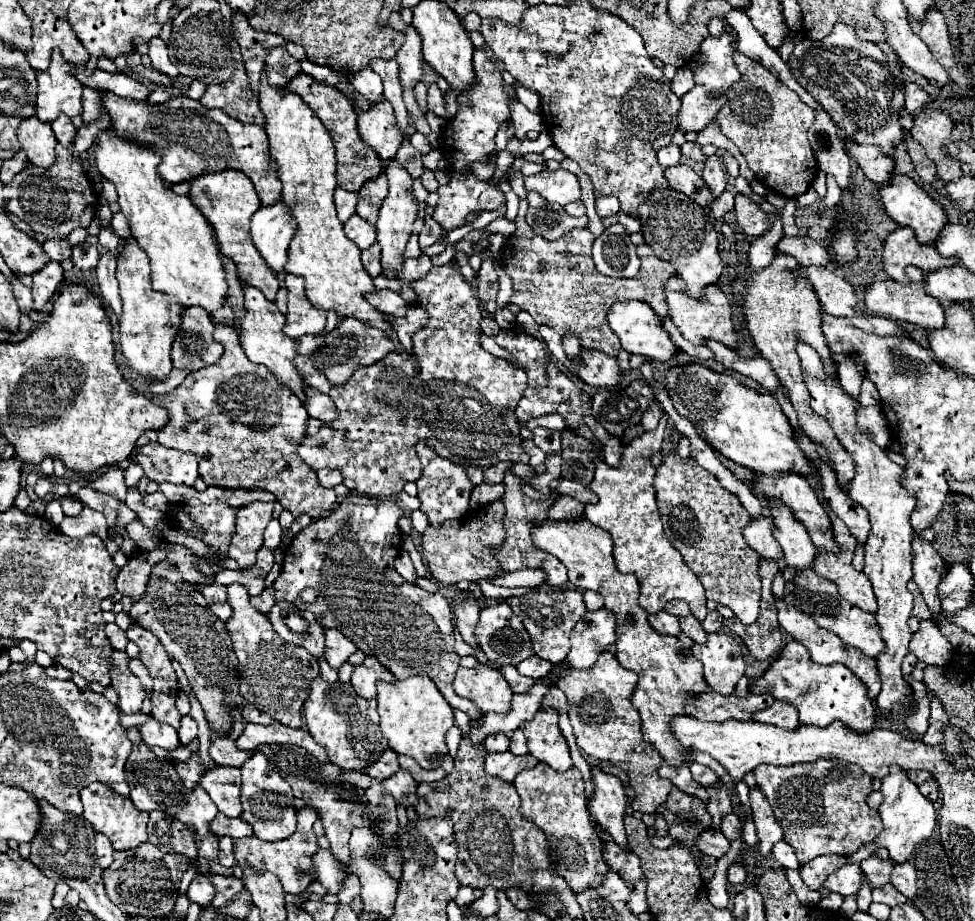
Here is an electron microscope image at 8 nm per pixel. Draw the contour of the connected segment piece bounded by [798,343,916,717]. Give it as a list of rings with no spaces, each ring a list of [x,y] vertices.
[[[798,343],[798,355],[802,361],[802,371],[804,371],[804,381],[806,387],[812,395],[812,409],[822,415],[830,427],[834,429],[838,441],[844,445],[844,449],[852,455],[856,463],[856,477],[852,479],[848,497],[862,505],[870,513],[870,537],[866,543],[866,557],[864,557],[864,573],[868,575],[874,595],[878,599],[878,611],[876,611],[876,621],[882,629],[882,639],[886,641],[886,651],[878,655],[878,671],[882,679],[882,691],[876,697],[878,707],[880,707],[880,717],[886,717],[892,709],[894,703],[908,703],[908,685],[902,675],[902,659],[908,653],[908,643],[912,639],[912,631],[908,627],[908,617],[912,615],[912,603],[914,595],[906,589],[906,583],[912,577],[912,553],[910,553],[910,541],[914,535],[914,529],[910,527],[910,513],[916,507],[916,499],[912,493],[908,493],[900,485],[902,477],[902,467],[890,461],[876,443],[872,443],[868,437],[864,437],[858,427],[856,427],[856,403],[850,395],[844,393],[840,383],[836,379],[830,379],[824,373],[822,361],[814,349],[810,349],[806,343]]]

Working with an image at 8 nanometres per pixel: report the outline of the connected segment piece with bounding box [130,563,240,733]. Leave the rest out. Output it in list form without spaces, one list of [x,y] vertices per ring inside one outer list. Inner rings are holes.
[[[156,563],[146,595],[132,603],[130,615],[136,623],[150,629],[160,639],[166,653],[182,665],[188,681],[192,683],[192,691],[196,693],[206,719],[210,721],[210,729],[228,733],[232,725],[232,711],[238,703],[236,697],[240,695],[236,657],[228,631],[222,627],[222,621],[208,611],[204,595],[190,587],[190,583],[182,583],[176,567],[170,567],[170,563]]]

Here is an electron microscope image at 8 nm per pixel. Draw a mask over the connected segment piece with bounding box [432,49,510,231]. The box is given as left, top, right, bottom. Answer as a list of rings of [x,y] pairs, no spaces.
[[[482,49],[474,51],[472,62],[476,74],[476,83],[470,90],[458,96],[458,110],[453,118],[454,120],[446,125],[446,129],[440,135],[442,151],[446,155],[448,169],[450,169],[450,173],[448,173],[450,181],[448,181],[448,185],[438,187],[440,199],[438,199],[438,205],[434,207],[432,217],[442,225],[444,231],[462,227],[470,213],[478,213],[478,211],[486,211],[486,209],[498,209],[506,201],[504,193],[490,179],[486,179],[486,181],[476,179],[476,175],[472,173],[472,165],[476,161],[496,153],[496,141],[494,141],[496,131],[500,129],[500,125],[504,121],[510,119],[508,95],[506,95],[504,85],[502,85],[500,69],[494,67],[490,57]]]

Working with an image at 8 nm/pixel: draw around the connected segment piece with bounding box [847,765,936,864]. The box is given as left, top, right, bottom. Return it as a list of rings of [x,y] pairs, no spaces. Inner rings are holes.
[[[892,765],[890,767],[890,775],[882,779],[882,787],[880,793],[884,797],[882,805],[878,807],[878,813],[882,817],[884,829],[878,835],[878,839],[874,843],[868,843],[861,846],[858,851],[847,857],[848,863],[860,864],[863,860],[870,857],[878,847],[886,847],[890,851],[890,857],[896,863],[906,863],[914,857],[914,853],[918,851],[918,845],[926,839],[930,839],[934,825],[936,825],[936,811],[932,807],[932,801],[928,801],[918,787],[906,777],[906,773],[898,767]]]

